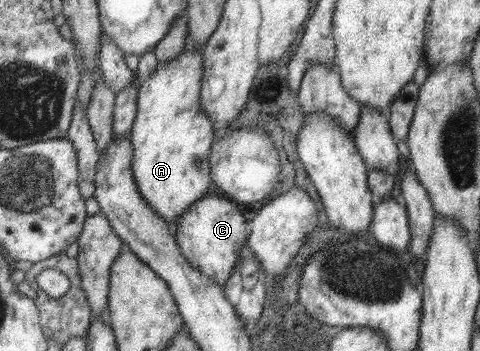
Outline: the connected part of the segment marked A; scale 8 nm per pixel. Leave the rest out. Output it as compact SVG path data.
M186 49L181 56L171 62L159 64L157 70L139 82L137 115L131 131L134 148L133 178L139 188L139 194L159 216L162 216L174 230L182 212L193 201L203 198L214 190L210 176L210 150L214 143L217 125L209 120L201 108L201 83L203 83L203 49Z

